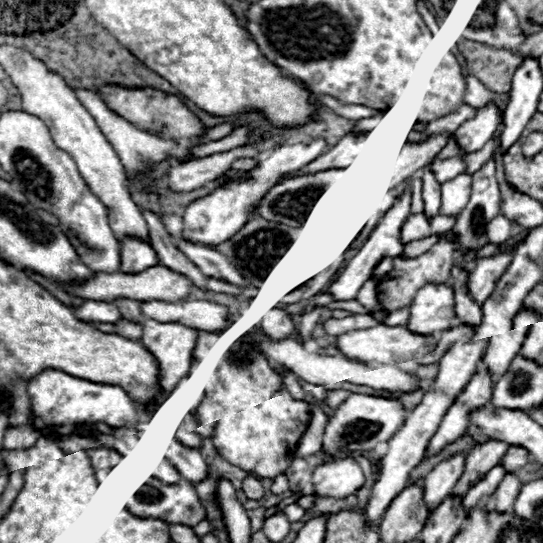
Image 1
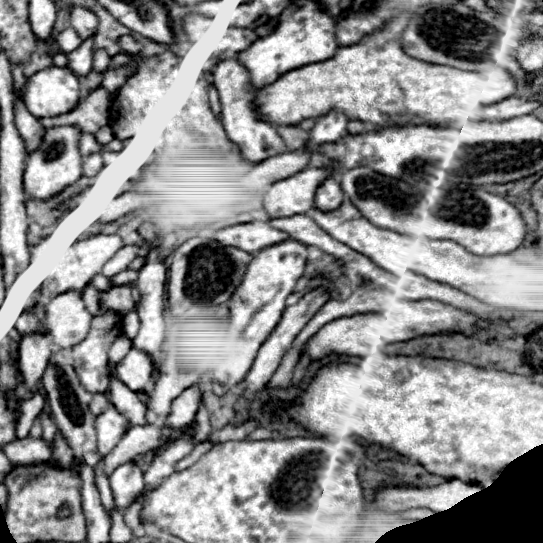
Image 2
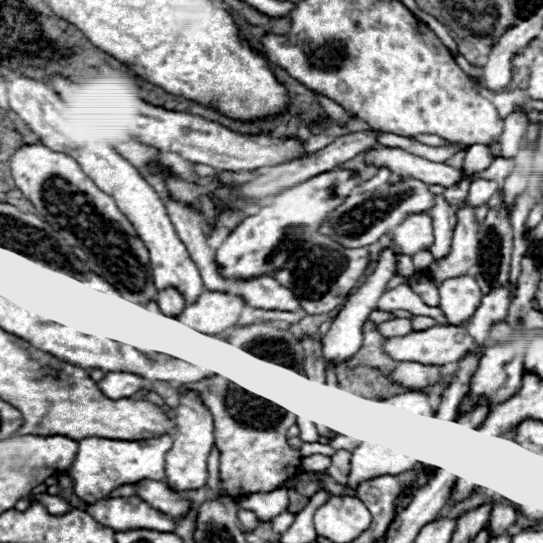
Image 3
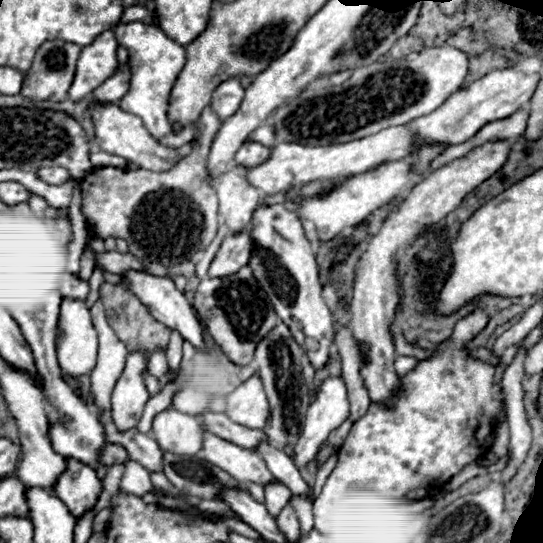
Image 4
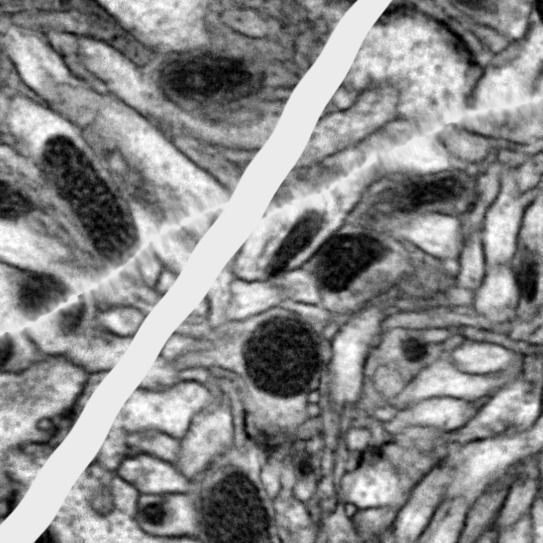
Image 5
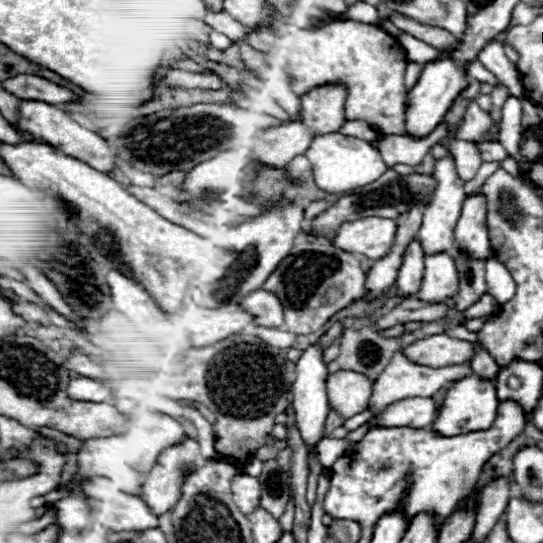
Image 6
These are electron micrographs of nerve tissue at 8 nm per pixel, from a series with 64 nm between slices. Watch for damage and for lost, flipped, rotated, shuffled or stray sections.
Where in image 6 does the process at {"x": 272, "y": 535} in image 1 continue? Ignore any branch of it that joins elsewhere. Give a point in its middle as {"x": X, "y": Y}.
{"x": 267, "y": 530}

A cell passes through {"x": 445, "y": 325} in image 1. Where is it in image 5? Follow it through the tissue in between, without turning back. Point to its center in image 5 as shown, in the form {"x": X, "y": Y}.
{"x": 498, "y": 300}

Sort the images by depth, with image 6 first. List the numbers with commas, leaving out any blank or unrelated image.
6, 5, 4, 3, 2, 1

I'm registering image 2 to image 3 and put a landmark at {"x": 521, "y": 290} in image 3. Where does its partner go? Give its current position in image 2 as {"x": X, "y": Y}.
{"x": 20, "y": 365}

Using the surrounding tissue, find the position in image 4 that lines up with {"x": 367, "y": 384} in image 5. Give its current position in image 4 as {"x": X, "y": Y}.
{"x": 120, "y": 297}

